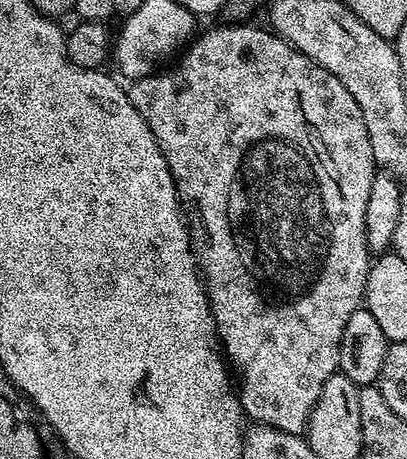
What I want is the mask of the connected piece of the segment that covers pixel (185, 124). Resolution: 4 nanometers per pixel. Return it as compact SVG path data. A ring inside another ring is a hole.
M230 26L234 27L218 27L215 31L206 31L200 37L198 35L185 48L186 56L179 61L175 71L163 70L143 79L135 79L129 84L128 94L132 105L136 105L136 109L144 117L148 129L152 129L152 137L156 137L156 145L160 145L164 161L168 161L178 200L182 202L190 229L190 241L194 244L198 269L202 272L206 294L210 297L210 308L214 324L218 327L218 337L225 358L232 364L236 375L238 370L238 375L242 378L240 398L243 412L249 418L251 415L251 420L257 423L266 423L284 433L305 436L310 414L320 401L324 383L339 370L340 341L344 337L344 325L348 325L348 317L359 311L364 303L372 262L372 252L364 229L368 193L372 190L372 177L376 173L372 141L368 141L368 125L364 125L364 113L360 113L356 97L352 97L352 93L348 93L348 89L344 89L342 82L332 73L328 73L328 69L304 57L304 53L271 33L265 26Z

